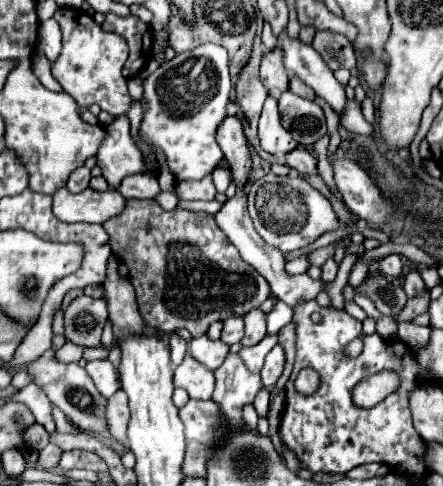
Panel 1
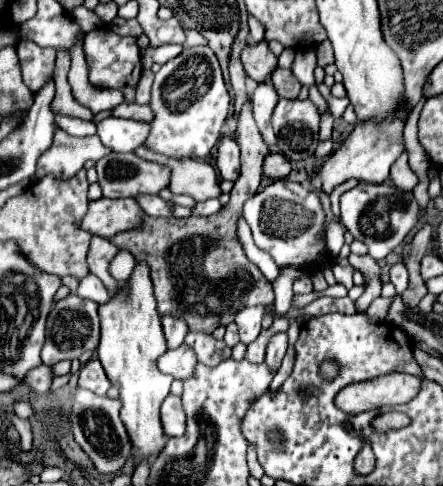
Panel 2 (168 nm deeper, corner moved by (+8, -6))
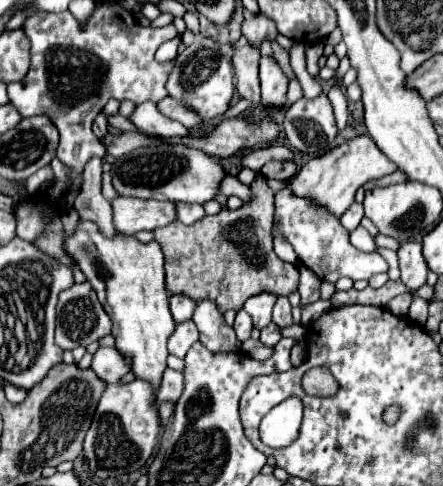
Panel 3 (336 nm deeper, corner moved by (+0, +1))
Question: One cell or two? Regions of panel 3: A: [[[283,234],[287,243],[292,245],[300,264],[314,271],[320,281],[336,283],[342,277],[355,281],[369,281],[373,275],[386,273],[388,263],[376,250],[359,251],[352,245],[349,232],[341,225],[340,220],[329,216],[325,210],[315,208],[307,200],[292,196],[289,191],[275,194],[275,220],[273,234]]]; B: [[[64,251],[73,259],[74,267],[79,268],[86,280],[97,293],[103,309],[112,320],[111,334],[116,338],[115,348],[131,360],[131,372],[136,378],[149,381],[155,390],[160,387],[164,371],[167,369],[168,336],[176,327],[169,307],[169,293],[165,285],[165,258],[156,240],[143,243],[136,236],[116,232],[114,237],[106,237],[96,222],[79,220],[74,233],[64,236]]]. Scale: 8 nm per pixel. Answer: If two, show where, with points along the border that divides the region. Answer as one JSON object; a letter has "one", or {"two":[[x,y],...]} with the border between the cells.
{"A":"one","B":"one"}

